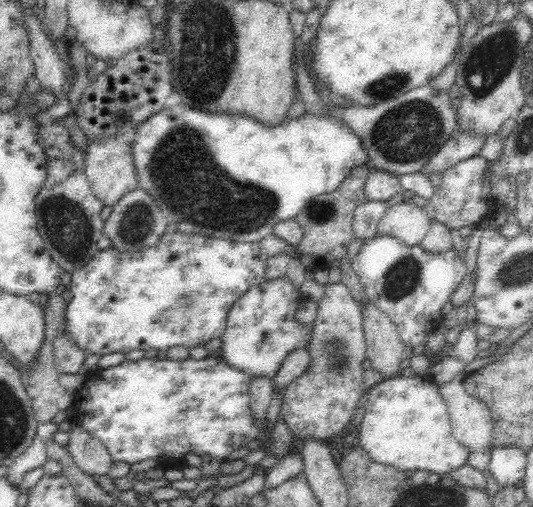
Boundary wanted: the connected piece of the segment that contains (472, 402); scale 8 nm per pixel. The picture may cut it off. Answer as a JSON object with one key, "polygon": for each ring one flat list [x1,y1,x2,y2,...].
{"polygon":[[460,370,459,374,452,381,438,385,439,392,443,395,448,405,451,432,458,443,468,448,468,453,474,453,475,451,484,452,486,450,492,451,493,423,490,411,484,403,464,392,464,384,462,384,462,381,466,376,467,374]]}

